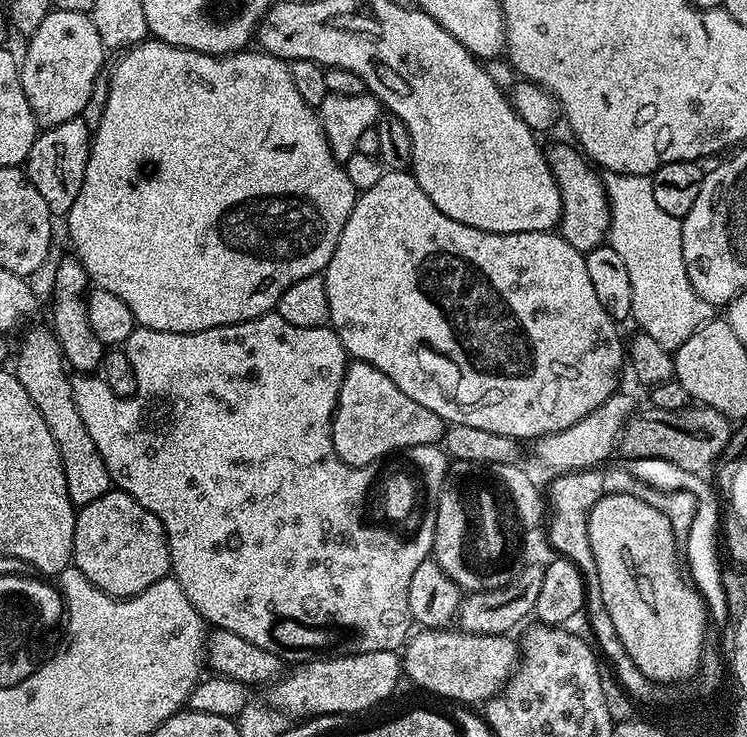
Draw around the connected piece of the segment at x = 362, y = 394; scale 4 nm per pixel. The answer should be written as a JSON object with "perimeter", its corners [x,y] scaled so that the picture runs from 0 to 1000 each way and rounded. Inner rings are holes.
{"perimeter":[[[483,488],[461,501],[450,559],[444,563],[444,598],[455,624],[469,632],[490,632],[502,624],[523,619],[538,608],[589,602],[594,596],[597,573],[581,556],[560,551],[554,540],[544,540],[517,507]]]}

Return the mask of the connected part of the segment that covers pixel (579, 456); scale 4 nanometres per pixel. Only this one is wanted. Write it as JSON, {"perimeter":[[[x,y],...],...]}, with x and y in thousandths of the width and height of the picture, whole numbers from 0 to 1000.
{"perimeter":[[[826,529],[817,540],[811,540],[811,545],[806,545],[806,551],[797,554],[784,567],[768,573],[768,578],[758,578],[758,583],[747,583],[718,593],[711,604],[712,613],[718,617],[719,627],[730,630],[739,643],[797,636],[799,632],[807,631],[803,628],[818,613],[822,613],[837,573],[846,569],[847,563],[845,540],[834,529]]]}

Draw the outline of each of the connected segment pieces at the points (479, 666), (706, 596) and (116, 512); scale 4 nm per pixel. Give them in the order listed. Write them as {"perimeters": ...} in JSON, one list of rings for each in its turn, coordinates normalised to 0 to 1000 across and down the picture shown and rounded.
{"perimeters":[[[[604,851],[570,852],[558,856],[541,875],[538,912],[560,932],[584,944],[617,950],[621,958],[637,958],[632,955],[651,953],[675,932],[693,900],[692,870],[680,867],[685,866],[679,862],[647,863]]],[[[914,640],[906,645],[909,661],[918,664],[930,673],[932,689],[929,697],[929,707],[926,707],[924,719],[916,729],[918,737],[918,768],[921,768],[921,779],[937,809],[941,810],[944,824],[949,829],[952,843],[959,848],[969,848],[976,845],[977,837],[975,833],[975,824],[972,822],[972,806],[967,796],[965,779],[968,776],[968,767],[964,765],[961,746],[964,748],[964,715],[967,711],[967,693],[959,676],[954,662],[942,651],[942,646],[926,640]]],[[[147,665],[103,693],[96,765],[142,806],[170,811],[190,806],[229,777],[230,749],[214,704],[174,670]]]]}

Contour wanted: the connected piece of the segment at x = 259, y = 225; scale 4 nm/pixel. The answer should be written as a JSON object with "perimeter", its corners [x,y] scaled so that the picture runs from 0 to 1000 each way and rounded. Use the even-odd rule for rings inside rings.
{"perimeter":[[[199,52],[183,60],[181,65],[170,66],[162,75],[166,77],[162,79],[155,99],[149,99],[146,132],[142,133],[141,153],[137,155],[135,170],[131,171],[123,186],[123,201],[118,205],[118,218],[115,220],[115,236],[110,242],[110,258],[104,258],[104,269],[99,269],[99,280],[94,280],[94,285],[88,289],[88,299],[91,299],[91,320],[96,324],[98,338],[95,336],[95,341],[102,351],[110,355],[119,381],[127,389],[147,393],[147,399],[158,399],[158,404],[163,404],[163,410],[169,410],[169,415],[174,415],[174,426],[179,426],[183,441],[189,445],[217,448],[218,450],[269,450],[270,448],[329,437],[347,429],[360,427],[378,404],[378,399],[383,399],[383,393],[388,393],[388,388],[394,388],[394,383],[404,383],[404,377],[430,373],[439,362],[442,350],[452,334],[452,323],[458,323],[463,296],[469,296],[469,290],[474,285],[479,265],[477,254],[471,251],[469,242],[463,242],[459,221],[447,214],[434,180],[434,172],[428,168],[424,148],[419,142],[411,141],[404,133],[404,128],[399,128],[399,117],[394,117],[390,91],[382,83],[372,80],[371,76],[361,75],[360,71],[337,69],[323,68],[299,76],[282,76],[274,71],[261,71],[253,65],[240,65],[232,60]]]}

